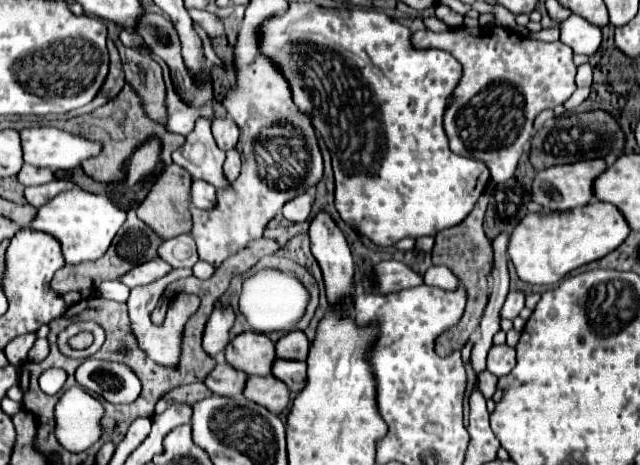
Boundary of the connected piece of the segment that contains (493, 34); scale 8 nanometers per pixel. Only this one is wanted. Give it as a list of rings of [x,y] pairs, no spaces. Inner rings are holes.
[[[488,25],[488,27],[460,27],[444,33],[434,33],[434,31],[416,31],[412,35],[412,43],[418,49],[444,49],[450,51],[460,63],[462,63],[462,79],[458,87],[454,89],[452,101],[446,107],[444,113],[444,129],[450,139],[450,149],[458,155],[464,157],[474,157],[482,163],[492,173],[492,181],[496,185],[506,183],[518,165],[520,155],[524,153],[524,147],[528,145],[532,137],[532,123],[538,113],[544,109],[554,109],[556,105],[562,105],[576,89],[574,75],[576,75],[576,65],[572,61],[572,49],[566,47],[564,43],[546,43],[546,41],[536,41],[528,37],[520,37],[514,31],[506,31],[500,25]]]

